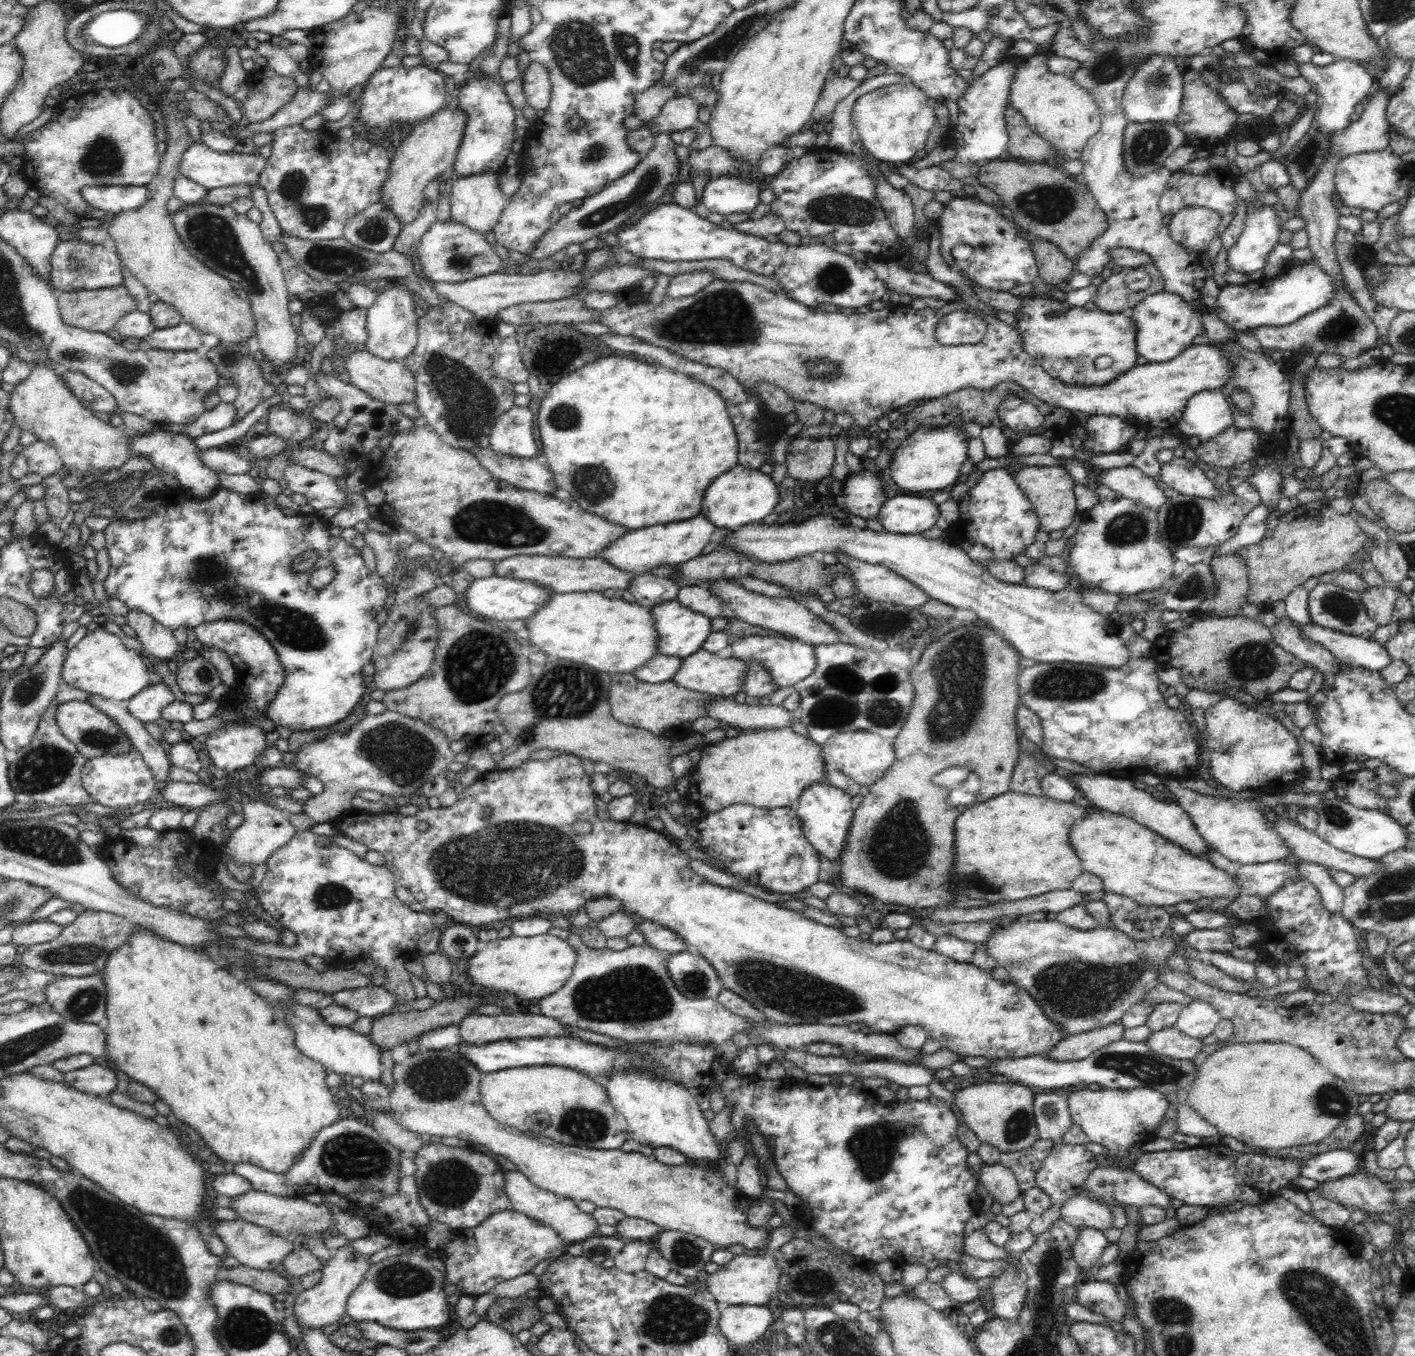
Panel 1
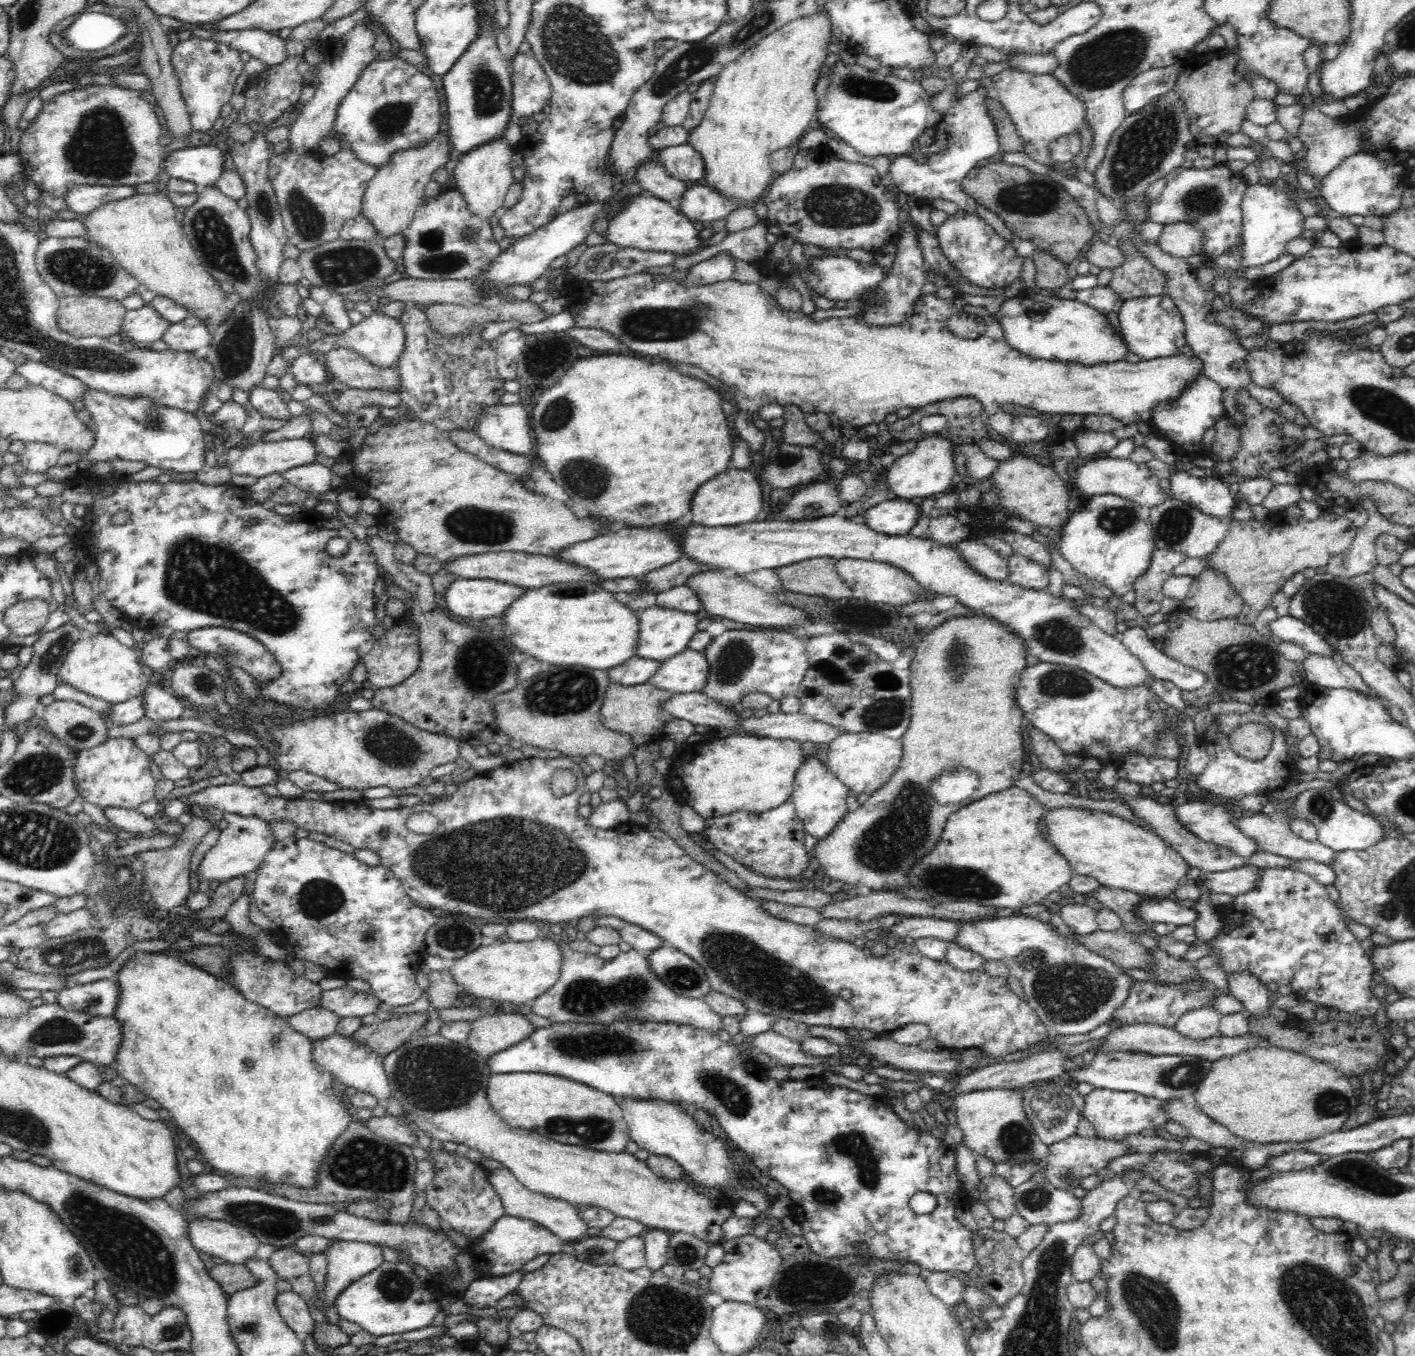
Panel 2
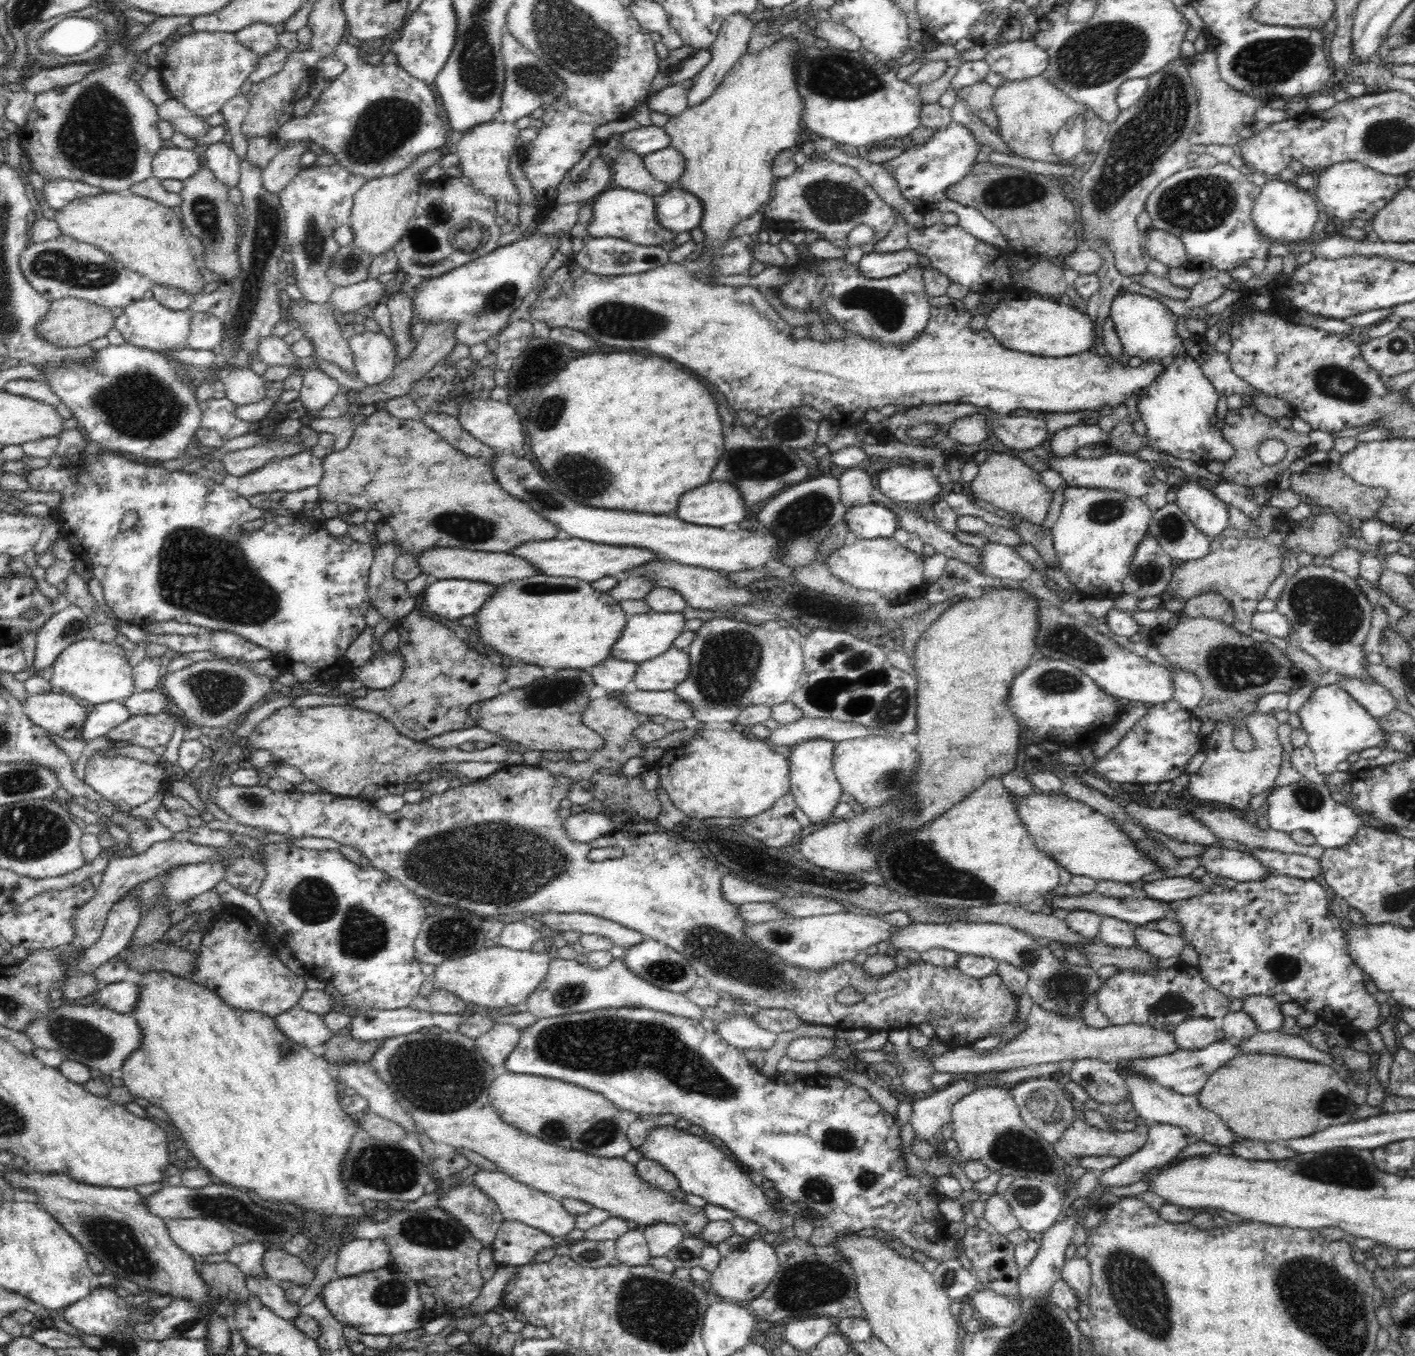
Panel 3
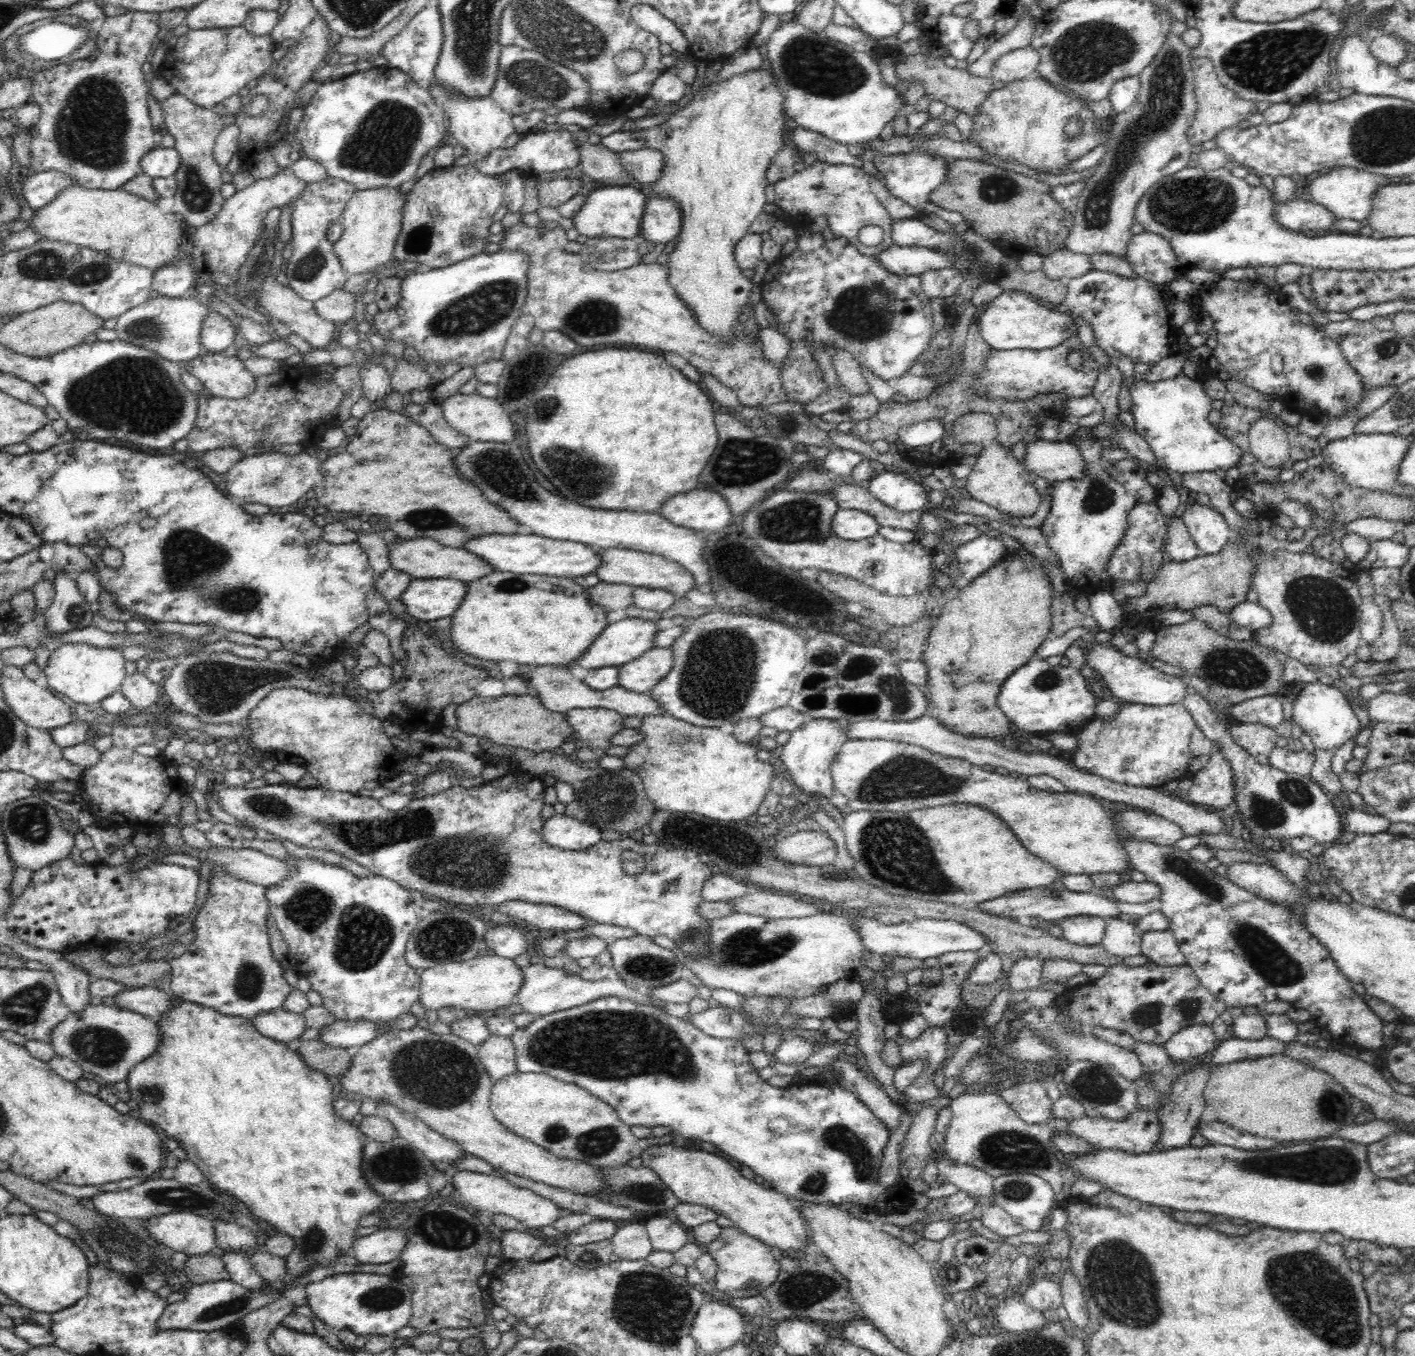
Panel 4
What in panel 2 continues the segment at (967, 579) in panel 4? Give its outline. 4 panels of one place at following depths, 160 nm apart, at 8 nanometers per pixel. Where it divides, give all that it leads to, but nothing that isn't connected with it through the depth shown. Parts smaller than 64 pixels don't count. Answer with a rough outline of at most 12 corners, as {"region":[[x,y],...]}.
{"region":[[1016,553],[1007,558],[1006,583],[1048,588],[1048,568]]}

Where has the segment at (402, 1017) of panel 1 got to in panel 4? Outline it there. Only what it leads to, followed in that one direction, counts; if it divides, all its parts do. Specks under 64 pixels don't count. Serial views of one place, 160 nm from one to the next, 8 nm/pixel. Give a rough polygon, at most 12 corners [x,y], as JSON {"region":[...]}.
{"region":[[319,1039],[299,1042],[310,1070],[332,1077],[347,1071],[355,1049]]}

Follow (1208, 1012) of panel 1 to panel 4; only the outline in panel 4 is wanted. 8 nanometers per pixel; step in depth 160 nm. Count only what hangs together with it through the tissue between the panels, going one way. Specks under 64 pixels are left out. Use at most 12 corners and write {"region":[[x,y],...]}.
{"region":[[1211,1025],[1182,1027],[1163,1044],[1171,1060],[1195,1062],[1215,1046]]}

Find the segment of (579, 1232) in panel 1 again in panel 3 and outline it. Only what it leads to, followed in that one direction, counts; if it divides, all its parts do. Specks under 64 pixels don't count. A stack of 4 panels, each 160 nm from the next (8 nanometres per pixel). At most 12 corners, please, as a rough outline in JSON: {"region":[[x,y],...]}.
{"region":[[478,1171],[474,1187],[503,1214],[564,1236],[575,1225],[560,1200],[499,1171]]}

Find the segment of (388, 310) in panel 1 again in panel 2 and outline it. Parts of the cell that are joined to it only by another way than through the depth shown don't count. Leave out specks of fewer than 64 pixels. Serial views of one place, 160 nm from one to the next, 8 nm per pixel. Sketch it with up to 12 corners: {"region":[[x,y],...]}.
{"region":[[374,313],[339,334],[314,340],[321,357],[344,347],[378,368],[399,361],[405,332],[400,321]]}

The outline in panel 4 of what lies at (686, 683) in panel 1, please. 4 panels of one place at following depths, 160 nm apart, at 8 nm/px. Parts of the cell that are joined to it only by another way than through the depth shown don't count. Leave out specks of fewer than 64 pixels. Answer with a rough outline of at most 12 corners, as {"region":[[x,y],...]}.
{"region":[[671,648],[618,667],[618,687],[649,693],[672,668]]}

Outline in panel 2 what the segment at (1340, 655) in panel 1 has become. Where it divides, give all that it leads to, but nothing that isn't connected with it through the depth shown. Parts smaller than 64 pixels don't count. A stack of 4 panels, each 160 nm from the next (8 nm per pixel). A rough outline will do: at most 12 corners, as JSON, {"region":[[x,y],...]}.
{"region":[[1290,615],[1267,622],[1278,642],[1312,655],[1336,657],[1310,625]]}

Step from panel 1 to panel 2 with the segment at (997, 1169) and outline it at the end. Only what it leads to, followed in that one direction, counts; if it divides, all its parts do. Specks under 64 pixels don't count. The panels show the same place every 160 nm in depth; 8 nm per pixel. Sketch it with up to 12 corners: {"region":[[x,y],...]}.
{"region":[[993,1175],[982,1178],[985,1205],[996,1220],[1017,1213],[1014,1187]]}

